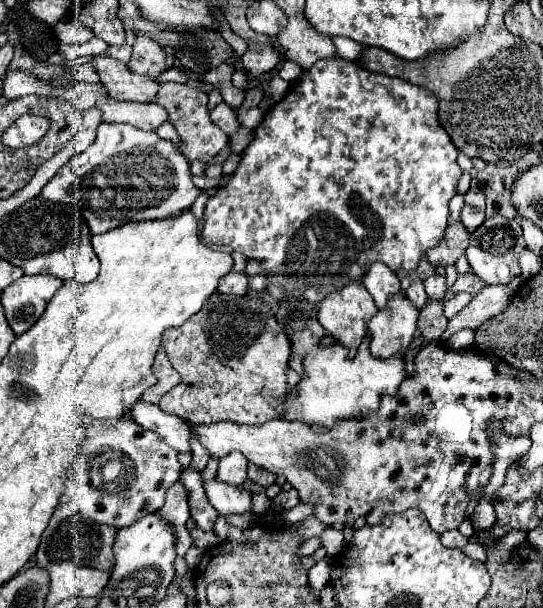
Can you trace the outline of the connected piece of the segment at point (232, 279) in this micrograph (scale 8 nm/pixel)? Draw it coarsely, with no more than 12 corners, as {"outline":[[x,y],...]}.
{"outline":[[230,272],[220,278],[216,292],[244,296],[248,276]]}

